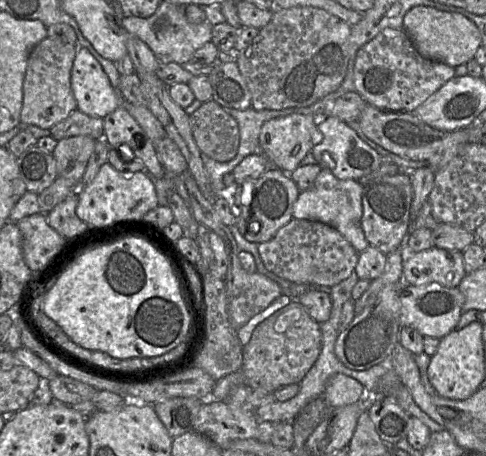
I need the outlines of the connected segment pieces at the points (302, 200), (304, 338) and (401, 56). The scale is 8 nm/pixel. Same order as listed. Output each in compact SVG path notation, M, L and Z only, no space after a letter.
M321 168L313 185L299 193L293 205L292 217L319 221L335 228L358 253L369 246L361 226L362 187L359 181L338 179L327 168Z
M298 299L279 309L254 329L250 341L243 346L242 374L246 384L258 393L274 393L291 384L299 384L317 360L321 347L322 335L320 323L317 323L306 311Z
M385 28L357 52L354 88L367 104L387 112L413 112L428 97L455 76L455 69L443 62L422 57L406 32Z

